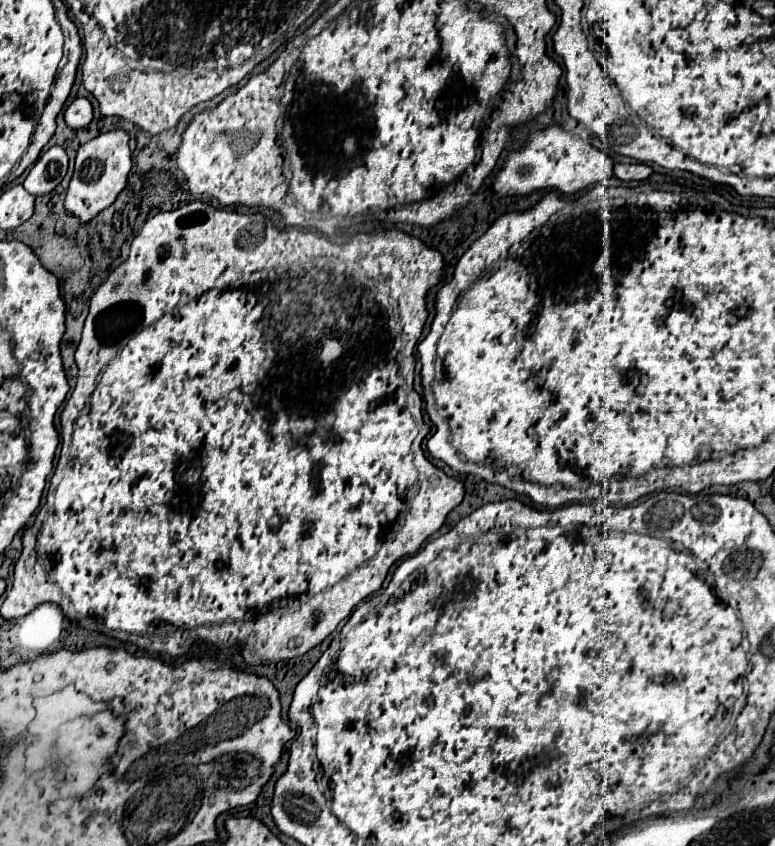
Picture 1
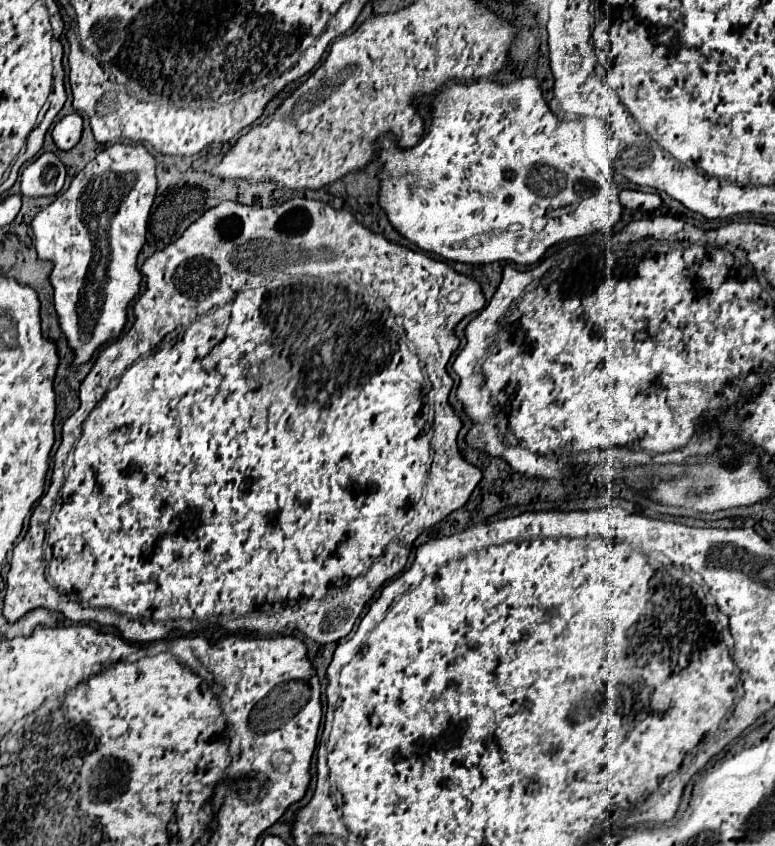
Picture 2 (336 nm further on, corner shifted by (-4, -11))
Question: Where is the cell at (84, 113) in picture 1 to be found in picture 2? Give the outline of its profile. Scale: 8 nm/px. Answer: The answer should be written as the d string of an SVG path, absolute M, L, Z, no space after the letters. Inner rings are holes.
M72 112L68 116L64 116L52 132L52 140L60 150L70 150L72 146L76 146L80 142L82 136L82 116Z

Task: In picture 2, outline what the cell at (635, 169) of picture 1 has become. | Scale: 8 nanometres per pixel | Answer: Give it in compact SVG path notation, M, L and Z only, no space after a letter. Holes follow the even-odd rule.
M622 190L620 192L620 204L624 208L646 208L646 210L654 210L662 204L662 198L658 194L648 194L648 192L640 192L640 190Z

